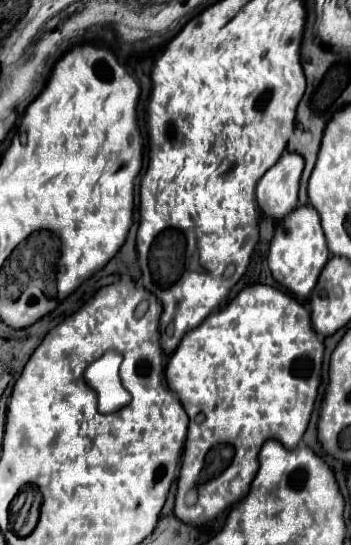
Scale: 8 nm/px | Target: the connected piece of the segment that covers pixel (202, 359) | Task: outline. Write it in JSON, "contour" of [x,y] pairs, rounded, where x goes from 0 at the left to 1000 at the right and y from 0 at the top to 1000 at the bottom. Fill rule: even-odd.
{"contour":[[[769,523],[695,527],[638,567],[604,574],[558,604],[524,615],[473,673],[473,703],[513,728],[541,765],[496,930],[513,956],[581,963],[695,916],[729,872],[735,831],[758,806],[792,806],[815,824],[838,824],[855,813],[895,750],[917,651],[923,629],[889,600],[883,571]],[[570,754],[581,754],[587,765],[575,776],[558,776],[553,765]],[[547,890],[564,890],[564,919],[536,927],[530,905]]]}

